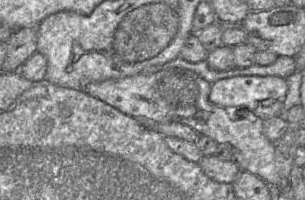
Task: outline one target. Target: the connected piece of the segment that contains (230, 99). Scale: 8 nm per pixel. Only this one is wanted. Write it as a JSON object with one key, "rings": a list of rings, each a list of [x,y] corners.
{"rings":[[[238,75],[224,78],[212,84],[210,100],[229,111],[250,111],[263,121],[282,117],[284,100],[288,91],[286,79],[279,76]]]}

